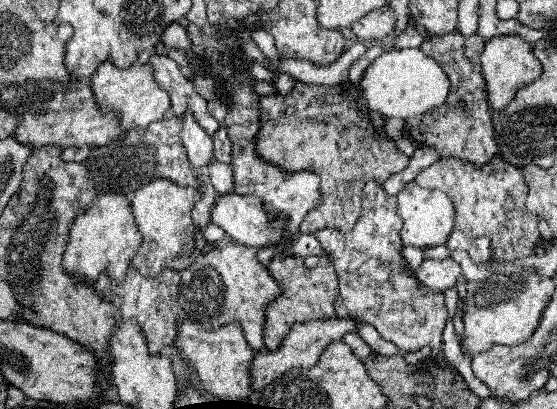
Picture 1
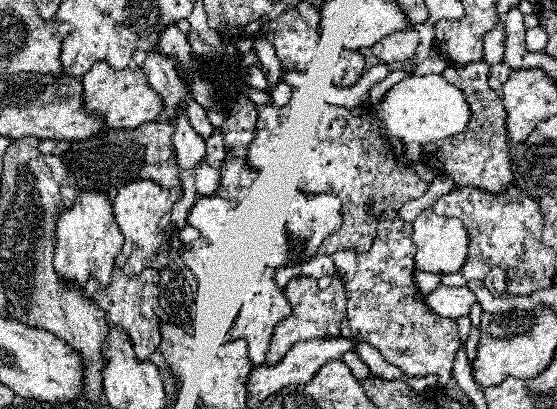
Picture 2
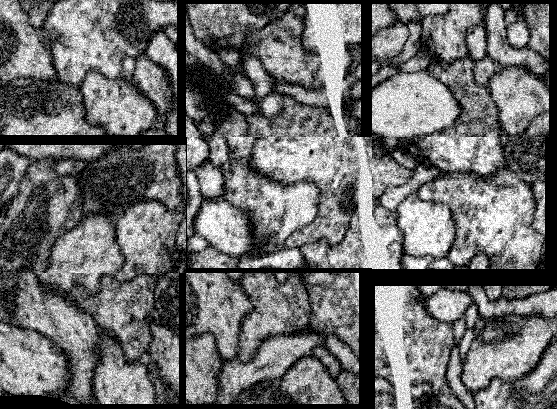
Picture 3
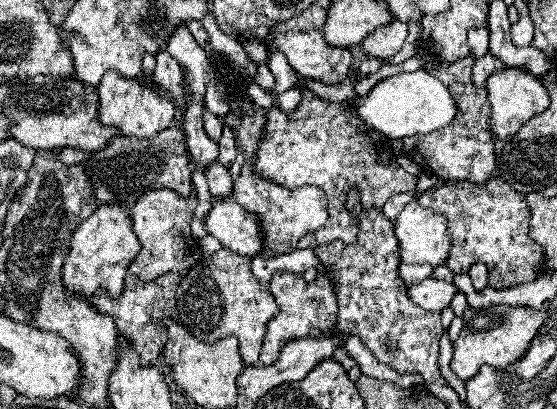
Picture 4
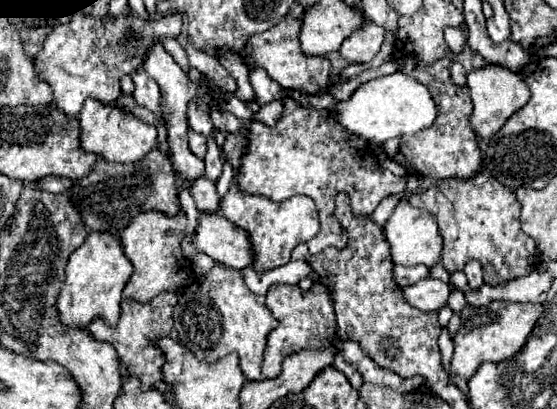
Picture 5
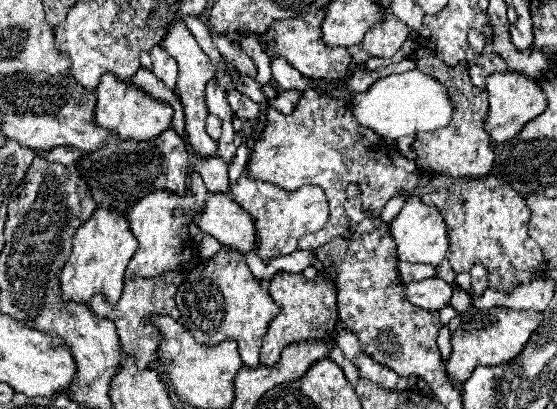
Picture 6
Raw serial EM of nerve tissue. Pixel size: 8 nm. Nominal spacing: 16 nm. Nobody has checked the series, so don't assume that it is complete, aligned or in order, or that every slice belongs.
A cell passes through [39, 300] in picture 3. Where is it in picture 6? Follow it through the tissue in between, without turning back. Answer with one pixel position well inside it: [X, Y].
[44, 213]

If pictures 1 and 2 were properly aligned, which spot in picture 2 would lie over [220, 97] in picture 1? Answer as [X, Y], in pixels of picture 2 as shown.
[218, 104]

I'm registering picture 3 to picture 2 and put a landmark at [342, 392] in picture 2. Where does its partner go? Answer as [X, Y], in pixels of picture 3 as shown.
[318, 388]

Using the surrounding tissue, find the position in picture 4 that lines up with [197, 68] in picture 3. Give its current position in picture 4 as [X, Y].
[222, 61]

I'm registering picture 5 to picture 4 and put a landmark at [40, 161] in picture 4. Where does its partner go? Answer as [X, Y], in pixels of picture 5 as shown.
[28, 192]

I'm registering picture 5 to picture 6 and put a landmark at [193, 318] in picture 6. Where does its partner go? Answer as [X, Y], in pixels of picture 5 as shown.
[192, 337]

